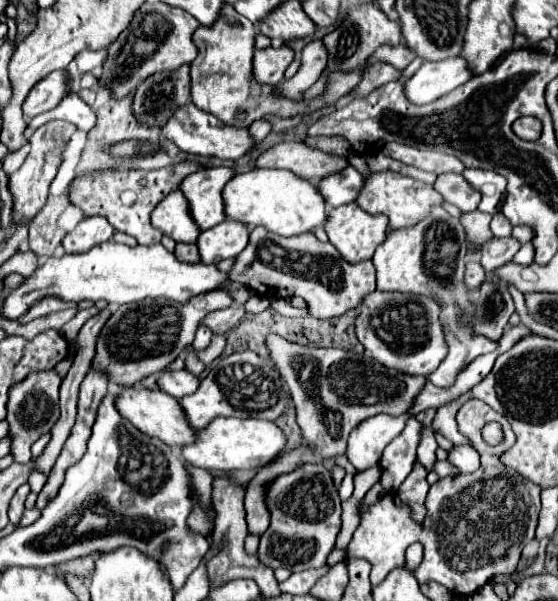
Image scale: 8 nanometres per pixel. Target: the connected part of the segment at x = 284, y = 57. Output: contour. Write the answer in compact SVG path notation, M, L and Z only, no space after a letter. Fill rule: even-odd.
M283 45L279 49L267 47L261 51L255 51L253 71L255 71L257 83L279 85L283 81L285 69L291 65L293 57L295 57L295 51L289 45Z

